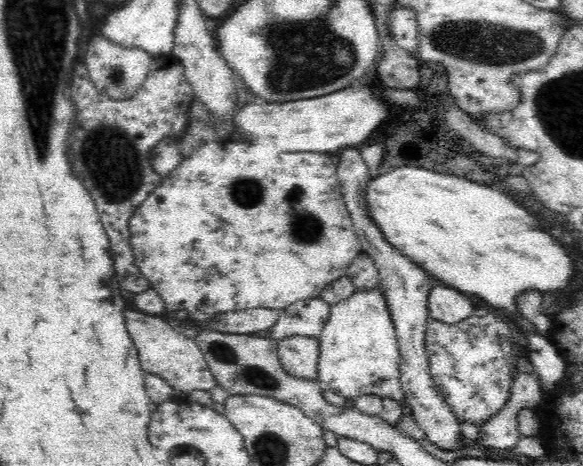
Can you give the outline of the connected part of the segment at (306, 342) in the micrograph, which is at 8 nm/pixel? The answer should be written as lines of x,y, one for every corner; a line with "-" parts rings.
302,335
289,336
277,344
277,351
281,365
290,375
317,380
318,339

